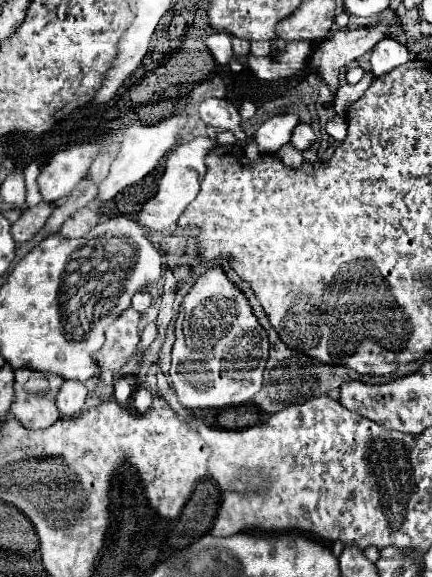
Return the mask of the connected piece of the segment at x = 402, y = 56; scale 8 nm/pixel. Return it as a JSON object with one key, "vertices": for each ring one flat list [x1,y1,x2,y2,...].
{"vertices":[[384,38,372,50,372,72,374,72,374,76,382,76,410,60,414,60,414,54,408,52,406,46,402,46,394,38]]}

